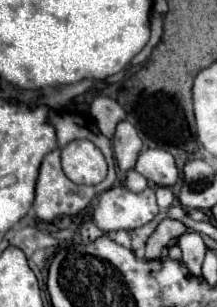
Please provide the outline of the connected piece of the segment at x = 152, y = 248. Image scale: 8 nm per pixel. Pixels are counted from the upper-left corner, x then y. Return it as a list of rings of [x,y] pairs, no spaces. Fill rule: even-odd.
[[[166,217],[156,229],[154,233],[148,237],[146,241],[146,259],[154,259],[154,257],[160,257],[162,249],[176,237],[180,237],[182,233],[186,233],[186,225],[178,219],[170,219]]]

